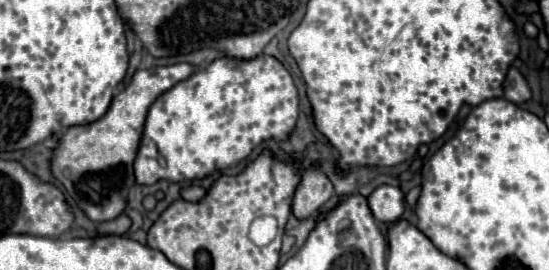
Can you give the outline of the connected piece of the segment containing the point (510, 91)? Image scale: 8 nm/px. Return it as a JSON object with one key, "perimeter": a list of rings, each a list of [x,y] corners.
{"perimeter":[[[511,68],[505,78],[505,98],[515,104],[523,104],[531,98],[531,90],[517,68]]]}

